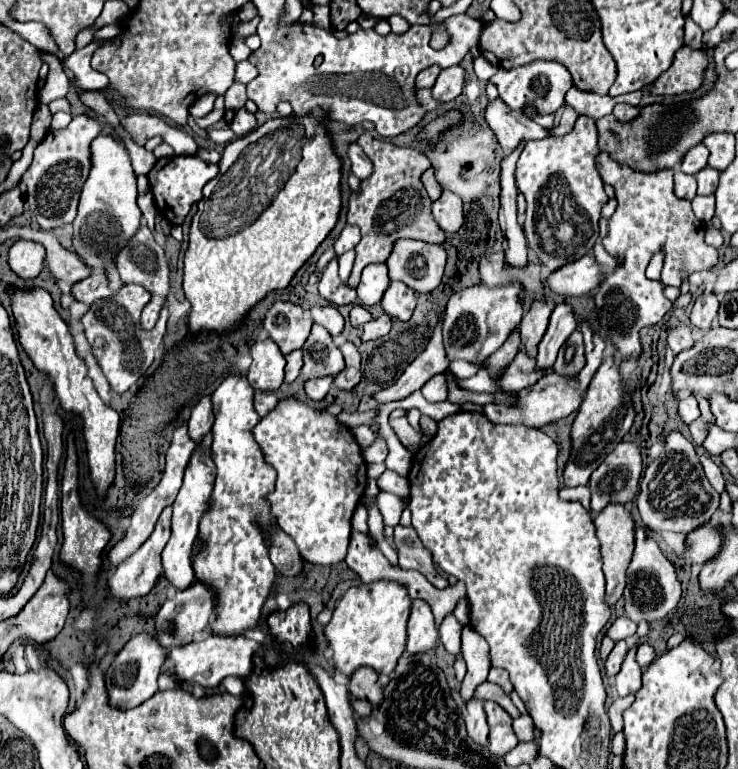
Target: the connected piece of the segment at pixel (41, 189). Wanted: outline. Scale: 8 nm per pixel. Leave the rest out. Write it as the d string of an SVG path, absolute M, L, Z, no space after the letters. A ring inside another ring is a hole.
M76 115L66 129L48 131L42 143L34 151L34 161L28 171L22 175L20 183L26 187L26 205L28 211L36 217L40 229L52 231L66 223L72 223L76 217L76 205L82 191L82 185L90 173L90 143L98 137L98 133L112 133L116 141L122 137L114 131L110 123L102 123L88 115Z

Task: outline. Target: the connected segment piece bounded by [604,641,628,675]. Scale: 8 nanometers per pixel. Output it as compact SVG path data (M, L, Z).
M618 641L618 643L614 645L612 653L608 655L608 659L606 659L606 663L604 663L606 675L616 675L616 673L620 671L620 665L622 665L622 661L624 661L624 657L626 657L626 651L628 651L626 641Z

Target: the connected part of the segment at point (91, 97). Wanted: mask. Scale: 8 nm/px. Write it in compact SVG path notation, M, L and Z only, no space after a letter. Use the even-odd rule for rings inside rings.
M78 89L76 91L78 93L78 97L88 105L88 107L92 107L98 115L108 115L110 111L114 111L110 105L108 105L108 101L98 93L98 91L82 91L82 89Z

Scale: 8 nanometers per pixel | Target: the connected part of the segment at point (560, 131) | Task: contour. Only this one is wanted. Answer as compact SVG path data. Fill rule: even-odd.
M564 105L564 113L562 113L562 119L560 119L560 125L556 125L552 129L552 135L564 135L564 133L568 133L574 127L576 119L578 119L578 115L568 105Z

